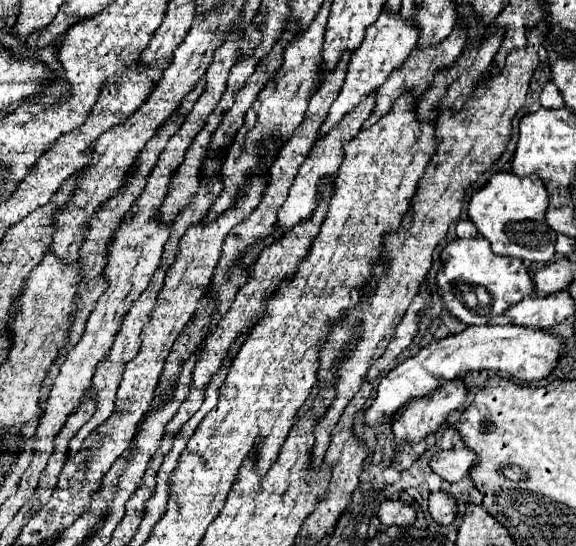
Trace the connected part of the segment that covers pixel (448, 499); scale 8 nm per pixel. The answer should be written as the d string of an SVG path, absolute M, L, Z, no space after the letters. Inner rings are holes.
M443 491L431 493L429 495L429 513L437 523L449 525L457 517L457 499Z

